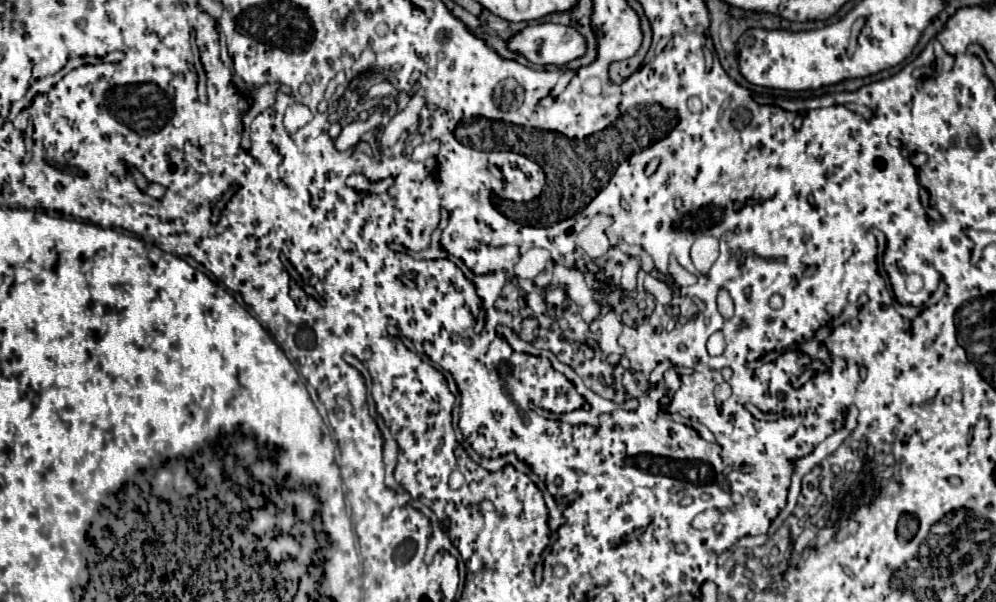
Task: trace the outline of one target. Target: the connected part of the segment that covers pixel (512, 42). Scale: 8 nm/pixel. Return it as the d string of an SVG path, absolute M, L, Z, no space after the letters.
M534 24L506 40L508 50L524 56L532 64L562 66L580 58L586 50L584 38L572 28L562 24Z

